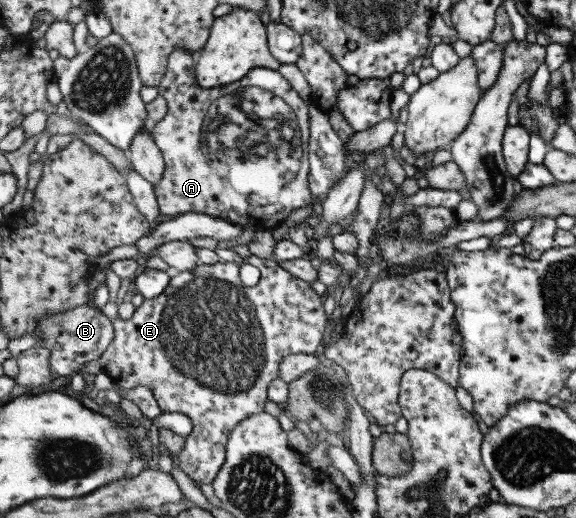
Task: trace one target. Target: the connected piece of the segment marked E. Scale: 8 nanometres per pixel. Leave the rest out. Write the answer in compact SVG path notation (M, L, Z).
M245 259L243 262L251 261L256 265L260 275L258 282L252 286L244 286L238 279L238 268L240 264L231 262L215 262L214 264L200 264L194 266L192 270L184 270L178 272L168 280L168 286L160 292L158 296L152 299L144 300L142 304L134 310L134 313L128 320L121 320L117 317L112 320L113 338L112 343L104 350L98 358L100 363L100 373L104 373L114 385L120 389L130 390L136 386L146 386L161 411L180 413L190 419L192 422L192 430L185 437L182 451L178 454L178 470L183 472L197 486L201 484L210 484L216 473L219 471L221 464L225 459L225 443L227 442L229 432L234 428L236 423L248 415L262 411L264 402L266 402L266 390L272 383L272 380L278 379L279 365L284 356L292 354L315 354L316 348L322 341L325 323L329 321L323 312L322 295L318 295L311 287L309 282L304 282L291 275L284 268L280 267L276 261L270 259Z

